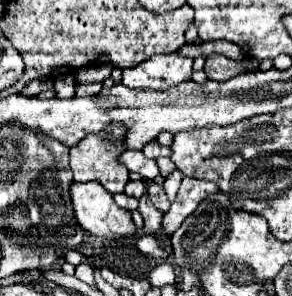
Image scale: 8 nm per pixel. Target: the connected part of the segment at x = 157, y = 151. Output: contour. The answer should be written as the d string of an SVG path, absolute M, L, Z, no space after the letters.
M156 140L152 142L152 144L146 144L144 146L144 156L148 156L148 158L162 158L162 156L170 156L170 148L168 146L160 146Z

